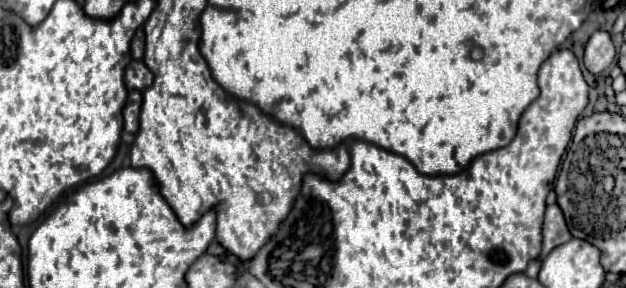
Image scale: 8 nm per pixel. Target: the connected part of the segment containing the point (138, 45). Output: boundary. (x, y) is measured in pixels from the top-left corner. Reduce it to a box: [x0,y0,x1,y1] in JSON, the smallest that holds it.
[131,28,145,60]

